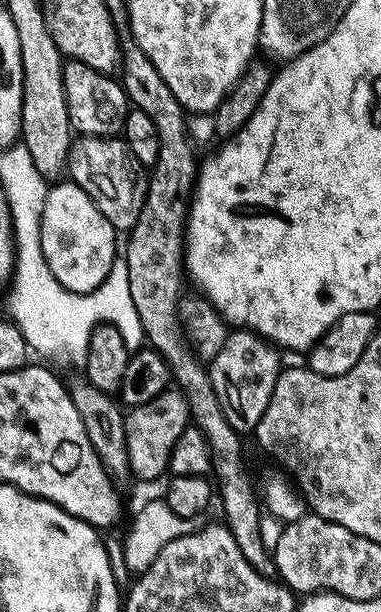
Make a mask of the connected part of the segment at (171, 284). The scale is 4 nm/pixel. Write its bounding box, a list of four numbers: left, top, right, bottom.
[120,44,276,578]

